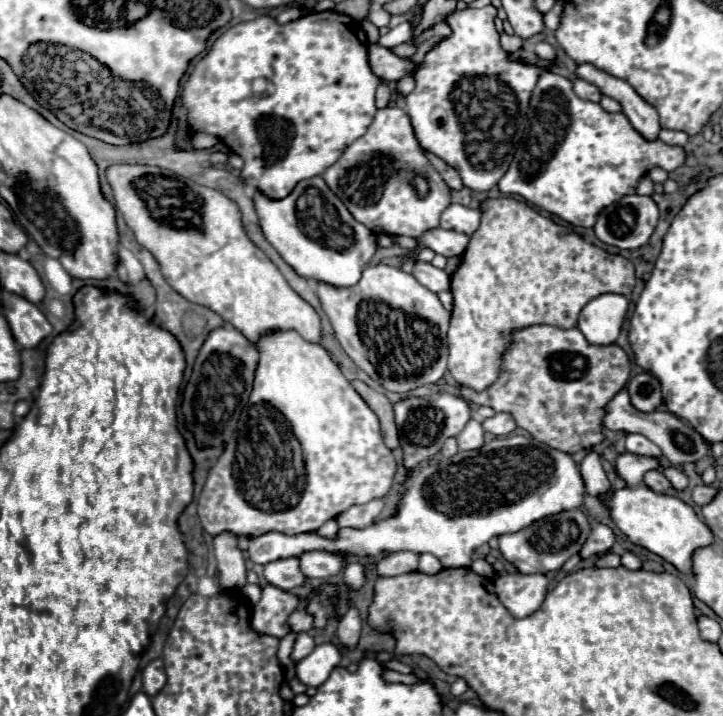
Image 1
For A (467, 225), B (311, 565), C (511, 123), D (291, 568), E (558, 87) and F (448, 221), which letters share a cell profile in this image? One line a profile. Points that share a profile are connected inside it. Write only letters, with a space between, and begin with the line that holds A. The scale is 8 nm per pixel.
A F
B
C
D
E

